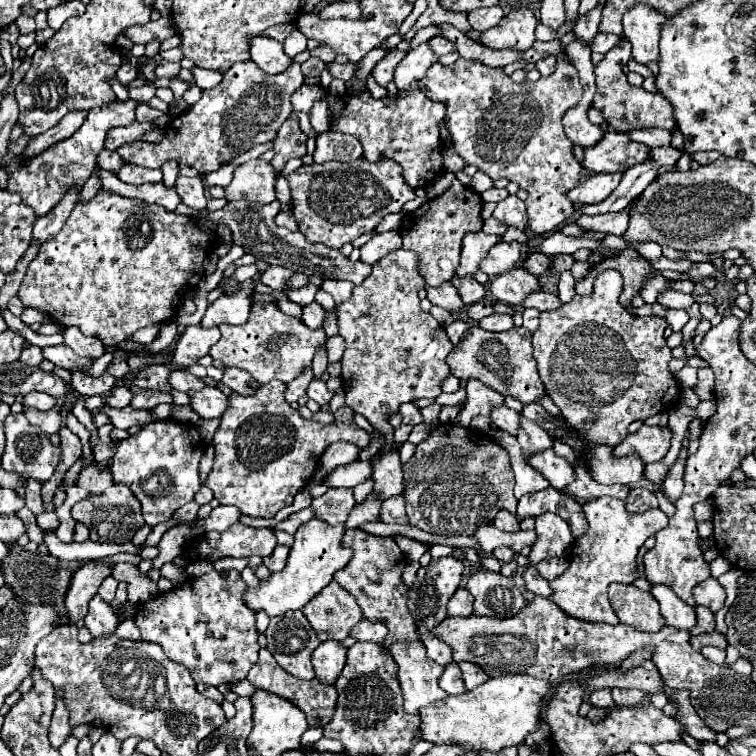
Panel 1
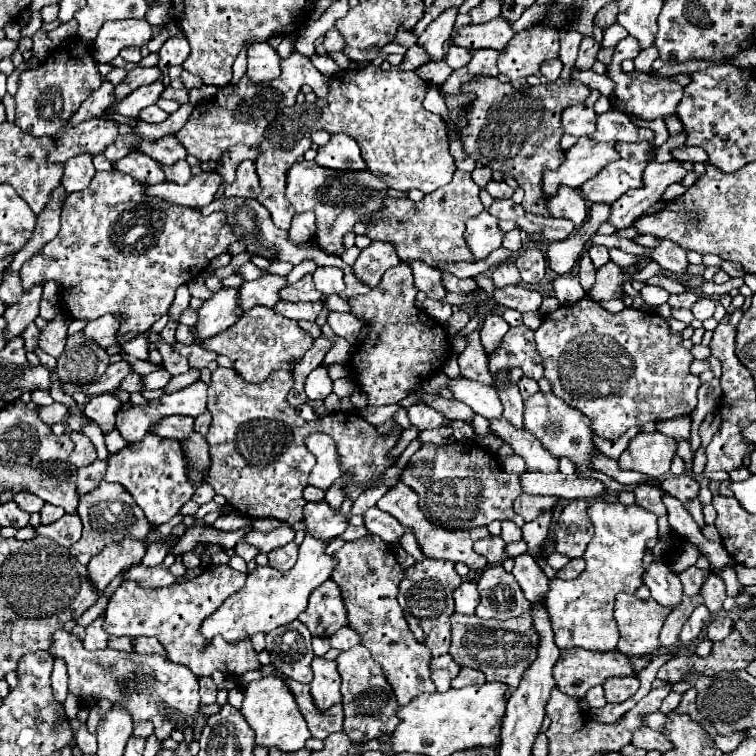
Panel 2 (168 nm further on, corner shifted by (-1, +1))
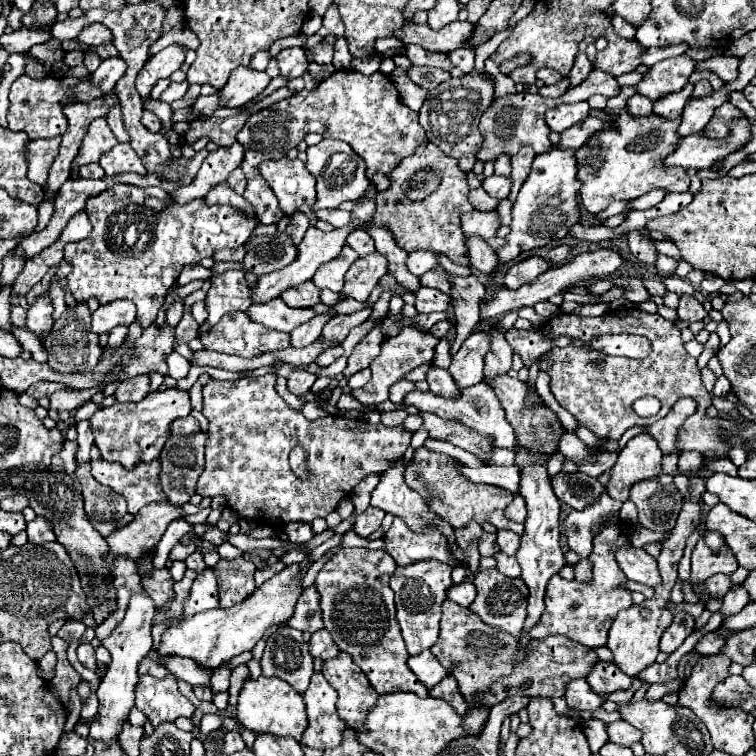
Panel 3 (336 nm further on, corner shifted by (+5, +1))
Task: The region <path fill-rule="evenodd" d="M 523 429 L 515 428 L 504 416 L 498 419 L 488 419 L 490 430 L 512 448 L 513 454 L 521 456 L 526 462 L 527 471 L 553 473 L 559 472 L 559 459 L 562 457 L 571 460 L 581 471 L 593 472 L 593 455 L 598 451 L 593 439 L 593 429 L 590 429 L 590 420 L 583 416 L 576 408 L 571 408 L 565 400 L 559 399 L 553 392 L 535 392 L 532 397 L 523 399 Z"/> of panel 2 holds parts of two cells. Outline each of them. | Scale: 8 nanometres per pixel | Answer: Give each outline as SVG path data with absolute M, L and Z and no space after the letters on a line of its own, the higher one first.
M535 392L532 397L523 399L523 429L540 440L556 458L565 457L571 460L581 471L593 472L593 455L598 451L593 439L593 429L590 429L590 420L583 416L576 408L571 408L565 400L559 399L553 392Z
M504 416L488 419L490 430L512 448L513 454L521 456L526 462L527 471L553 473L559 472L559 458L554 457L542 447L542 443L530 432L515 428Z

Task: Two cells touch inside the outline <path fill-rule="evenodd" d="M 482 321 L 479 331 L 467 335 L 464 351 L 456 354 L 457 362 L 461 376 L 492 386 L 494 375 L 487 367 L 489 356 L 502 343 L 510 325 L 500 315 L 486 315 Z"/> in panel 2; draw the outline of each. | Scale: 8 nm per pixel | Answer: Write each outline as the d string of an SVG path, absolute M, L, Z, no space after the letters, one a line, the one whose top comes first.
M486 315L482 318L483 325L479 330L482 349L489 357L502 343L503 336L506 336L510 325L500 315Z
M474 330L468 334L466 341L464 351L456 354L461 376L492 386L494 375L487 367L489 357L487 357L486 351L482 349L479 331Z

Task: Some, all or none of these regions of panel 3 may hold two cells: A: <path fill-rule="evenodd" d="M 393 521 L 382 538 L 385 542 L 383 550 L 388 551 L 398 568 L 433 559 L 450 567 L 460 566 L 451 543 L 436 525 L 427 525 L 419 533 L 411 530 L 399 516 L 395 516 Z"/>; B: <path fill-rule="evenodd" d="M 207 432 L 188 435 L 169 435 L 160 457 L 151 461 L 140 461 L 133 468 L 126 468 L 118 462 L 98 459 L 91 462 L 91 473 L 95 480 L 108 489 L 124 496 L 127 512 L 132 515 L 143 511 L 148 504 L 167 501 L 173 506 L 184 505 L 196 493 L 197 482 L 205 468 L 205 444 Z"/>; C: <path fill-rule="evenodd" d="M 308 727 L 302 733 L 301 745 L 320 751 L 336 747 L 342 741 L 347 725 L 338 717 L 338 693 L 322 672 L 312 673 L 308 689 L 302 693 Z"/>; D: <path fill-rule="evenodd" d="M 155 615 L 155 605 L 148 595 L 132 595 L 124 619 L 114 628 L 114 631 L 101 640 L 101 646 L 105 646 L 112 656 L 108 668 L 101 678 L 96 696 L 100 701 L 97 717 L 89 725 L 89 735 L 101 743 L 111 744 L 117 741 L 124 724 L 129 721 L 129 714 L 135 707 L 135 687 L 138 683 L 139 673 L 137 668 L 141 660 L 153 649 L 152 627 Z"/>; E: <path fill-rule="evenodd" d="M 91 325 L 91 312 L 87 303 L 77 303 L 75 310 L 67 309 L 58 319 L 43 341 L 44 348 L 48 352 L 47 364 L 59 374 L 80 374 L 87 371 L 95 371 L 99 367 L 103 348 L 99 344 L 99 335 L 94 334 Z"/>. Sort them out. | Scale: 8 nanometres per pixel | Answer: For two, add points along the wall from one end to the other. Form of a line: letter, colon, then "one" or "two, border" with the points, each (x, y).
A: one
B: two, border (159, 457), (159, 484), (167, 500)
C: one
D: one
E: one

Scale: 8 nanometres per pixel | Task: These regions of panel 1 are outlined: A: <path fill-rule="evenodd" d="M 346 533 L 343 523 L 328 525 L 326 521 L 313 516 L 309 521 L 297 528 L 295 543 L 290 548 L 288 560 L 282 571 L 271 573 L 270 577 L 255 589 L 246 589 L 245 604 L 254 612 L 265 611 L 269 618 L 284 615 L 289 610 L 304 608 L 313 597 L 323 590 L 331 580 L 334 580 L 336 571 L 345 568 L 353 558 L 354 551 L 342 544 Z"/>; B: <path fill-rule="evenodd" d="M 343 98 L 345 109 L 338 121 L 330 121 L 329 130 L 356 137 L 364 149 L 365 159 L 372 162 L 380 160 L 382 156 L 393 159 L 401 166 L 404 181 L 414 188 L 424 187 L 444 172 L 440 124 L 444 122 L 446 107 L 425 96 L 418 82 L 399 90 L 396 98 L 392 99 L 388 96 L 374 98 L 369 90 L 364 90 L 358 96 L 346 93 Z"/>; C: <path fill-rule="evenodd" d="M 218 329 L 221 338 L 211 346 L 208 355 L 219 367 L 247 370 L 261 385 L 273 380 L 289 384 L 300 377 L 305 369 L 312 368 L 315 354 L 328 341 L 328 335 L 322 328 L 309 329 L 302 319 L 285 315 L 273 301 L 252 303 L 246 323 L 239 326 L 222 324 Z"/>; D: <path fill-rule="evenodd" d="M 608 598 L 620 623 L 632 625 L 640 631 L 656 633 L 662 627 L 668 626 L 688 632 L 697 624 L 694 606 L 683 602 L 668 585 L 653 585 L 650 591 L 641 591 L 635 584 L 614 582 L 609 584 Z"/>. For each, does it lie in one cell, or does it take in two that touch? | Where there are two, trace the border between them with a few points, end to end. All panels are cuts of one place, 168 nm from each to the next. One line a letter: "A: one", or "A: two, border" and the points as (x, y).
A: one
B: one
C: one
D: two, border (650, 591), (650, 594), (657, 601), (659, 612), (665, 625)

